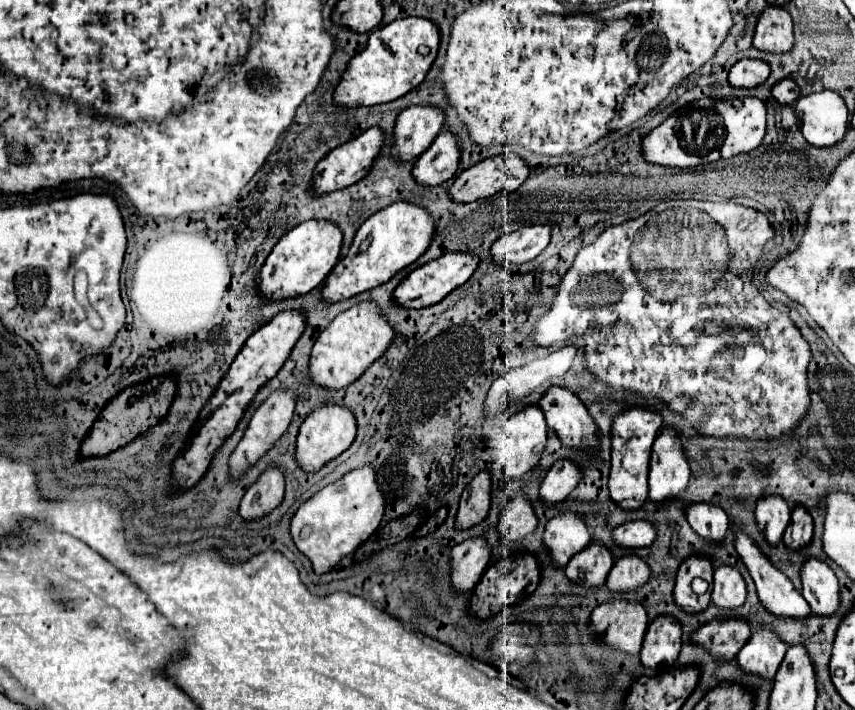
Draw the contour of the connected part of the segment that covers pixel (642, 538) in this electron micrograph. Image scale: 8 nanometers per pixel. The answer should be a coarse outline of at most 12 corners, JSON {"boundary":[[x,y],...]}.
{"boundary":[[647,519],[627,521],[613,531],[621,547],[649,547],[657,529]]}

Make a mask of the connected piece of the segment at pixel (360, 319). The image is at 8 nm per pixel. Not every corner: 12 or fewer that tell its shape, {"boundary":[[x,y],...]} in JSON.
{"boundary":[[375,301],[339,313],[315,341],[313,381],[353,383],[393,343]]}

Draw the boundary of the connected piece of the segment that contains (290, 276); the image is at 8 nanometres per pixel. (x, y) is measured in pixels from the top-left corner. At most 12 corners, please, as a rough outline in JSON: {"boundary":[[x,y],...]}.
{"boundary":[[329,219],[287,231],[259,275],[261,295],[315,289],[343,241]]}

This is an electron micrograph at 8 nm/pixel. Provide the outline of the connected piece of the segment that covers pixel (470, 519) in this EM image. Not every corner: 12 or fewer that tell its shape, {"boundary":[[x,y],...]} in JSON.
{"boundary":[[483,469],[461,495],[457,529],[487,517],[491,475]]}

